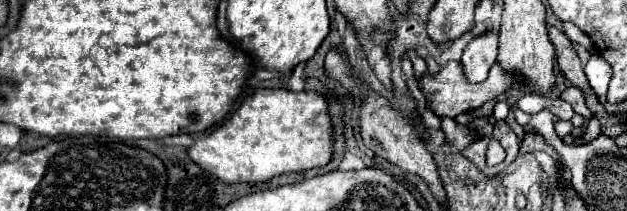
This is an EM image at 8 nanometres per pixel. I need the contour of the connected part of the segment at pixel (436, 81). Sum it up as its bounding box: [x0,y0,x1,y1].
[416,61,514,119]

